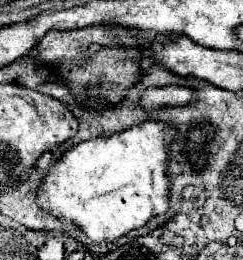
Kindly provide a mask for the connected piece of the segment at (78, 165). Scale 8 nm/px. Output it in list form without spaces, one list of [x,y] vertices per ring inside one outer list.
[[[149,120],[109,138],[91,138],[77,144],[73,150],[63,154],[63,158],[55,162],[49,170],[37,194],[39,206],[65,222],[77,224],[95,242],[111,242],[131,230],[145,226],[153,216],[165,214],[169,206],[169,180],[165,176],[165,170],[167,148],[175,140],[175,134],[177,130],[169,124]]]

